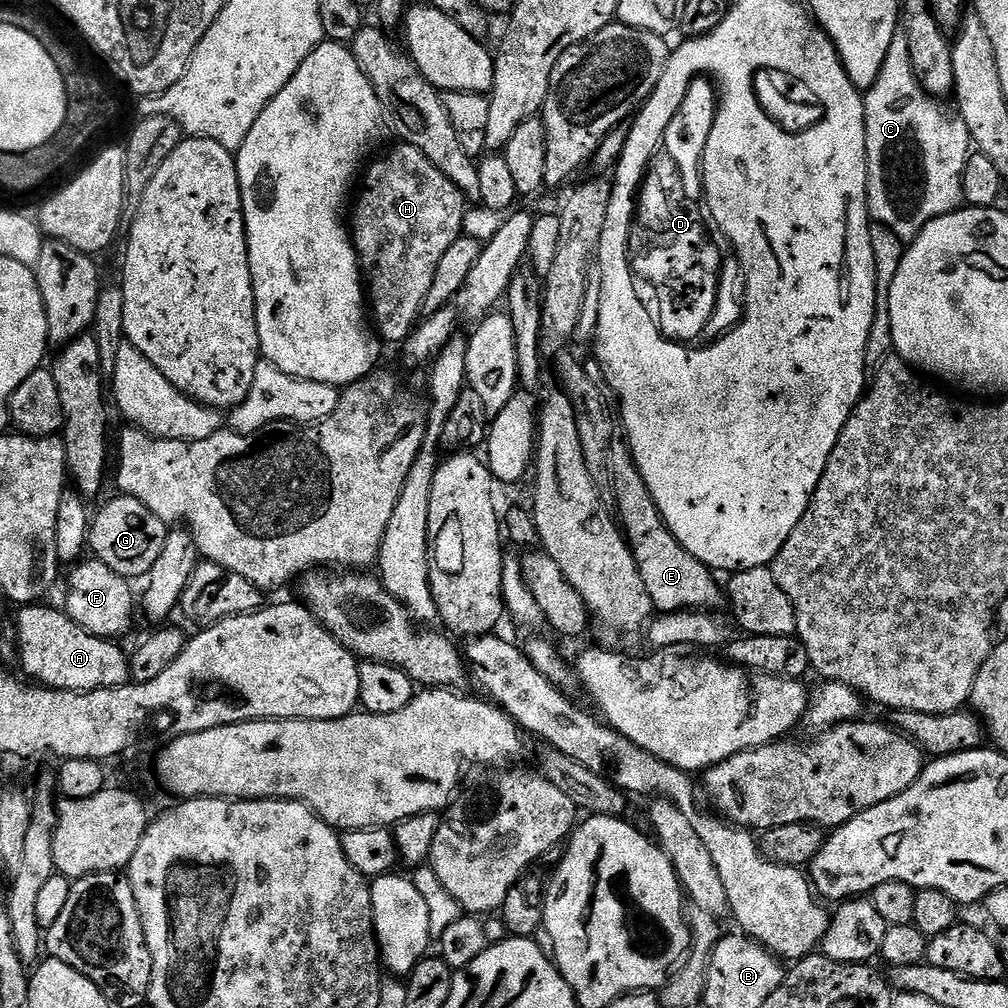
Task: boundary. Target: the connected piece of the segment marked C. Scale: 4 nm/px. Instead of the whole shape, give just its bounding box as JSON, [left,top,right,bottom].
[864,35,966,242]

